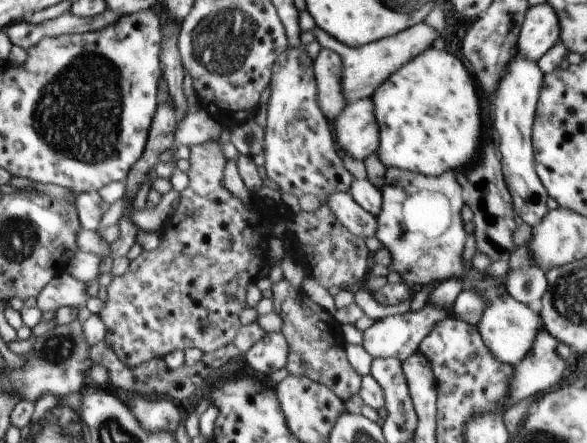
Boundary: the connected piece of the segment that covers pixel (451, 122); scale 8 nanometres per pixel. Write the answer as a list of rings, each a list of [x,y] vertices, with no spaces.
[[[432,47],[405,63],[370,97],[376,106],[380,126],[380,145],[376,155],[387,169],[397,167],[427,176],[439,176],[444,171],[462,169],[476,155],[482,141],[482,107],[476,83],[470,71],[452,53]]]

